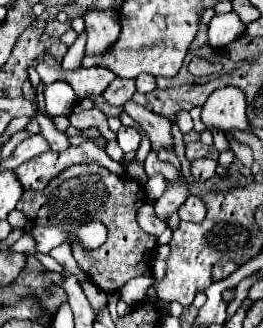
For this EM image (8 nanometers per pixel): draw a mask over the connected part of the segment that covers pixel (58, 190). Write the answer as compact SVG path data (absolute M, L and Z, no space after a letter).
M80 164L60 172L44 190L26 190L16 208L38 226L58 226L66 232L74 232L78 230L78 226L82 226L82 222L90 220L100 220L102 224L106 224L108 238L102 246L98 246L98 250L82 250L78 242L74 242L72 246L74 258L80 270L88 274L90 282L102 292L114 294L130 278L148 276L152 272L150 258L156 246L156 238L146 234L136 222L136 212L142 202L146 202L146 192L136 180L128 176L116 176L100 164Z

